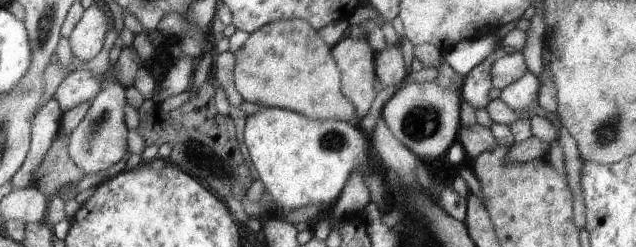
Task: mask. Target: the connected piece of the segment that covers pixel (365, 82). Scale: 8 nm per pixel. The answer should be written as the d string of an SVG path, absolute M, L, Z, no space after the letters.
M345 36L331 47L332 58L340 69L340 88L356 106L361 120L370 112L370 105L377 94L374 90L376 52L366 37L353 40Z

